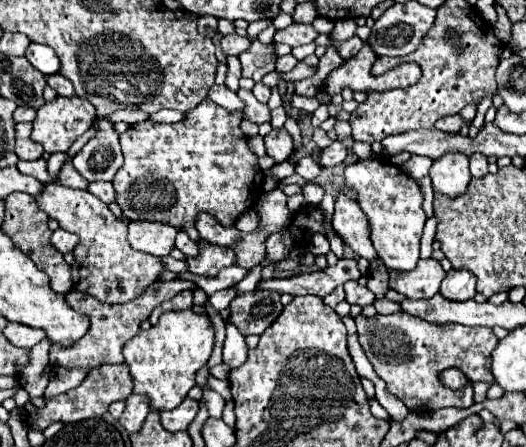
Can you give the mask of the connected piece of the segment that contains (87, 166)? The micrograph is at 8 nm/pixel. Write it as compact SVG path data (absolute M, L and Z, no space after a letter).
M105 117L95 119L93 127L97 129L95 137L71 161L85 181L111 181L123 165L119 133Z

